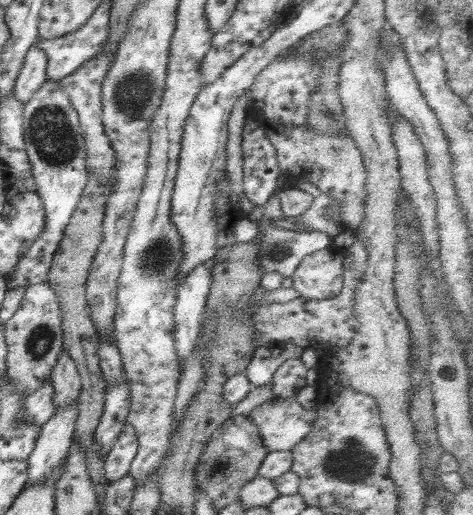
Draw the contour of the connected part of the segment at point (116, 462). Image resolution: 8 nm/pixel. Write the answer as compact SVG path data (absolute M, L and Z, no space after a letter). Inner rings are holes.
M126 424L122 427L112 448L105 454L105 479L111 483L126 476L138 452L138 447L138 435L135 428Z

